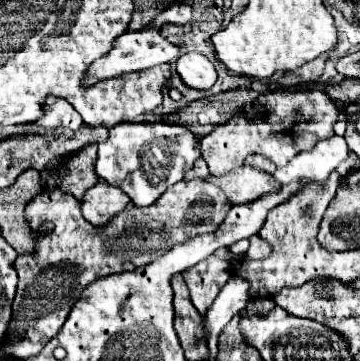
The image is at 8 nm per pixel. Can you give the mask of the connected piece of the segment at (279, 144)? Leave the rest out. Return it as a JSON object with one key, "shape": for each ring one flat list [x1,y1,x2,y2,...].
{"shape":[[294,91,294,93,270,93,270,95,262,95,258,101,264,109,266,115,260,117,256,115,254,119,248,119,246,115,236,115,232,121,218,125,210,135,206,135,200,141,200,149,202,149,202,157,210,167,210,175,224,175,234,167,244,165,244,159,252,153,258,153,262,157,268,157,270,161,274,161,278,167,284,167,294,155,298,155,300,151,308,151,312,149,320,139,328,139,334,135,334,123,338,121,338,109,336,105,330,101,330,97,324,95,324,91]]}

